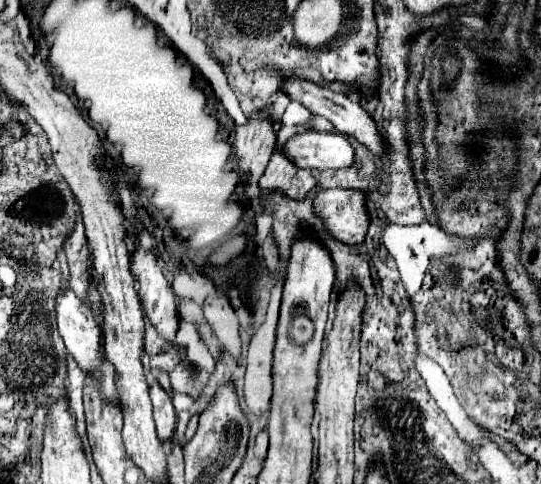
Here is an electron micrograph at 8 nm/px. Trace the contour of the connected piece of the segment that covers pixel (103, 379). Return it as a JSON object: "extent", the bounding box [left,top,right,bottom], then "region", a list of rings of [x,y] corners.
{"extent":[55,287,119,405],"region":[[[61,287],[59,293],[55,295],[55,313],[57,313],[59,335],[63,337],[67,351],[75,357],[77,365],[83,371],[95,371],[95,379],[99,379],[99,383],[103,383],[103,395],[107,395],[109,399],[113,399],[119,405],[119,399],[117,399],[119,395],[115,393],[115,373],[113,373],[111,363],[107,363],[105,355],[101,353],[99,323],[95,321],[95,315],[91,315],[91,311],[87,311],[87,305],[69,287]]]}

